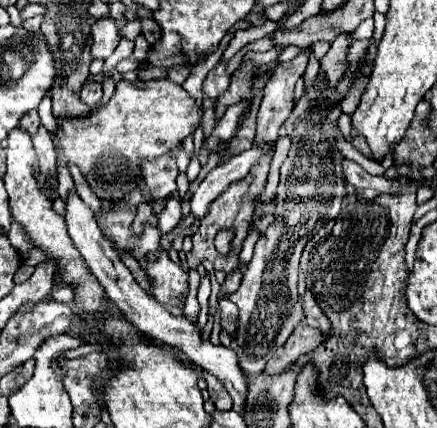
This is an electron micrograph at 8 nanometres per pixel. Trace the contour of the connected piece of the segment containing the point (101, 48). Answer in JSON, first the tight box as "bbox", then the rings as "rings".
{"bbox":[92,19,120,59],"rings":[[[98,19],[92,25],[92,57],[94,59],[106,59],[118,45],[120,37],[116,31],[114,21],[110,19]]]}

